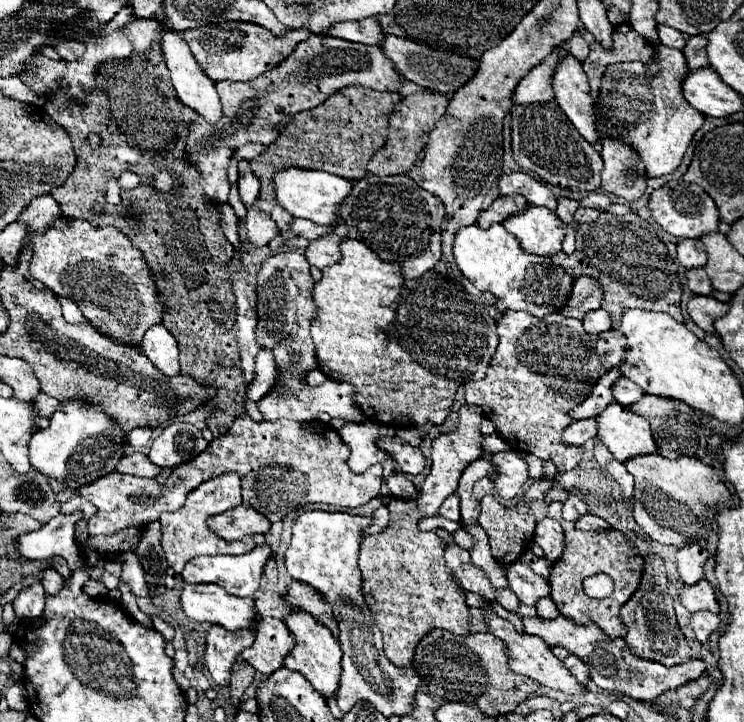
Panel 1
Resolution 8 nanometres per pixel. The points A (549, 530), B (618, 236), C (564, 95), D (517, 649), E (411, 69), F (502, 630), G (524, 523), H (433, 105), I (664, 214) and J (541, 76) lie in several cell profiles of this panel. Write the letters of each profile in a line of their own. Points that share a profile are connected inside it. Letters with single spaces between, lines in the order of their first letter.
A
B
C
D F
E
G
H
I
J

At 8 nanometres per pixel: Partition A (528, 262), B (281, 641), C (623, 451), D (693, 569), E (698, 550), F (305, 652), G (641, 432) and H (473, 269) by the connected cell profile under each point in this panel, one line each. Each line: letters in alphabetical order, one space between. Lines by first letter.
A H
B
C G
D E
F

